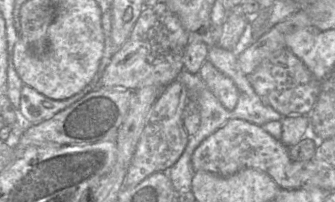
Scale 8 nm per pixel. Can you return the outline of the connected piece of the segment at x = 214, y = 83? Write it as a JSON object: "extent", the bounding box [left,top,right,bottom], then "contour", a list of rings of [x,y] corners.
{"extent":[198,59,239,109],"contour":[[[207,59],[202,64],[198,75],[226,109],[235,108],[239,93],[234,81],[229,76],[219,71]]]}

